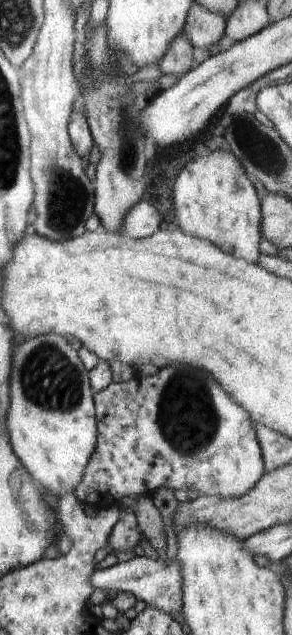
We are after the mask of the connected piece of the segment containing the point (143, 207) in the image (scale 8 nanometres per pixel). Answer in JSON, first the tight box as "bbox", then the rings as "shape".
{"bbox":[121,199,163,238],"shape":[[[141,199],[125,214],[125,222],[121,230],[129,235],[129,238],[151,238],[159,232],[161,222],[163,219],[159,211],[149,202]]]}

